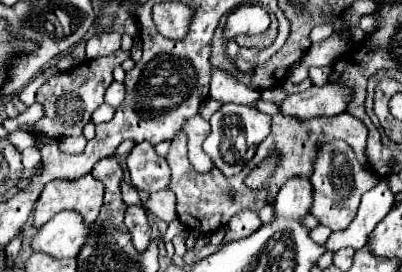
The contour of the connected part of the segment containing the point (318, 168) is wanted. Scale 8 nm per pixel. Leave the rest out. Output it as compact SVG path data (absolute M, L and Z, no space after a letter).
M327 143L319 149L319 159L315 161L315 171L311 175L315 201L311 213L321 221L321 225L329 227L331 231L343 231L355 219L361 195L373 189L379 183L377 175L369 175L355 159L351 147L347 143Z

